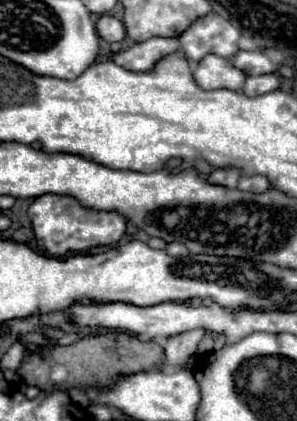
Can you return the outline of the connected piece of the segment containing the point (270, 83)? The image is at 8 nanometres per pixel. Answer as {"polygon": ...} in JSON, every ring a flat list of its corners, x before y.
{"polygon":[[264,74,264,76,248,76,242,92,246,96,260,96,260,94,268,94,278,88,280,88,280,76,278,74]]}

